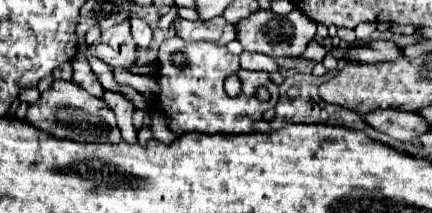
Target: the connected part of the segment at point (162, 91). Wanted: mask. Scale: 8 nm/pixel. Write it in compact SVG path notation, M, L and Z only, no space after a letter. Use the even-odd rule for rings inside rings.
M171 37L171 39L165 39L163 45L159 47L159 71L157 71L157 85L159 85L159 93L155 95L155 107L161 111L163 119L167 121L169 129L175 133L175 137L181 137L185 133L225 133L225 135L237 135L237 133L251 133L253 131L253 125L257 121L263 119L263 113L267 109L273 109L275 103L277 103L277 97L279 97L279 87L269 79L269 73L265 71L247 71L247 69L241 69L239 65L239 57L229 53L227 47L223 45L217 45L217 43L207 43L207 41L197 41L197 43L185 43L181 37ZM175 51L181 51L185 57L187 57L187 65L185 69L177 69L173 63L171 63L171 53ZM231 73L237 73L241 77L241 83L243 83L243 89L241 89L241 95L237 99L231 99L227 97L225 89L223 89L223 81L231 75ZM263 85L269 89L271 93L271 99L267 103L261 103L255 99L255 89Z

